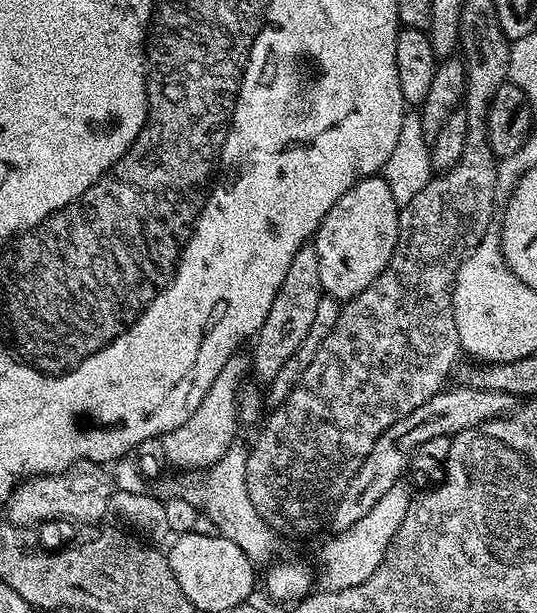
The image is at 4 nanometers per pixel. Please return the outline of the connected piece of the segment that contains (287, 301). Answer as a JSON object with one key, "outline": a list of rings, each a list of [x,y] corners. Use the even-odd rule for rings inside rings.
{"outline":[[[308,243],[293,255],[293,263],[289,263],[289,271],[285,271],[285,279],[281,279],[281,287],[277,291],[277,299],[273,299],[273,307],[269,307],[269,315],[265,315],[265,323],[259,328],[254,338],[253,356],[254,372],[259,372],[260,382],[266,383],[281,371],[281,366],[301,347],[301,339],[305,339],[309,327],[313,323],[313,314],[317,311],[317,303],[325,296],[319,278],[319,260],[314,244]]]}

